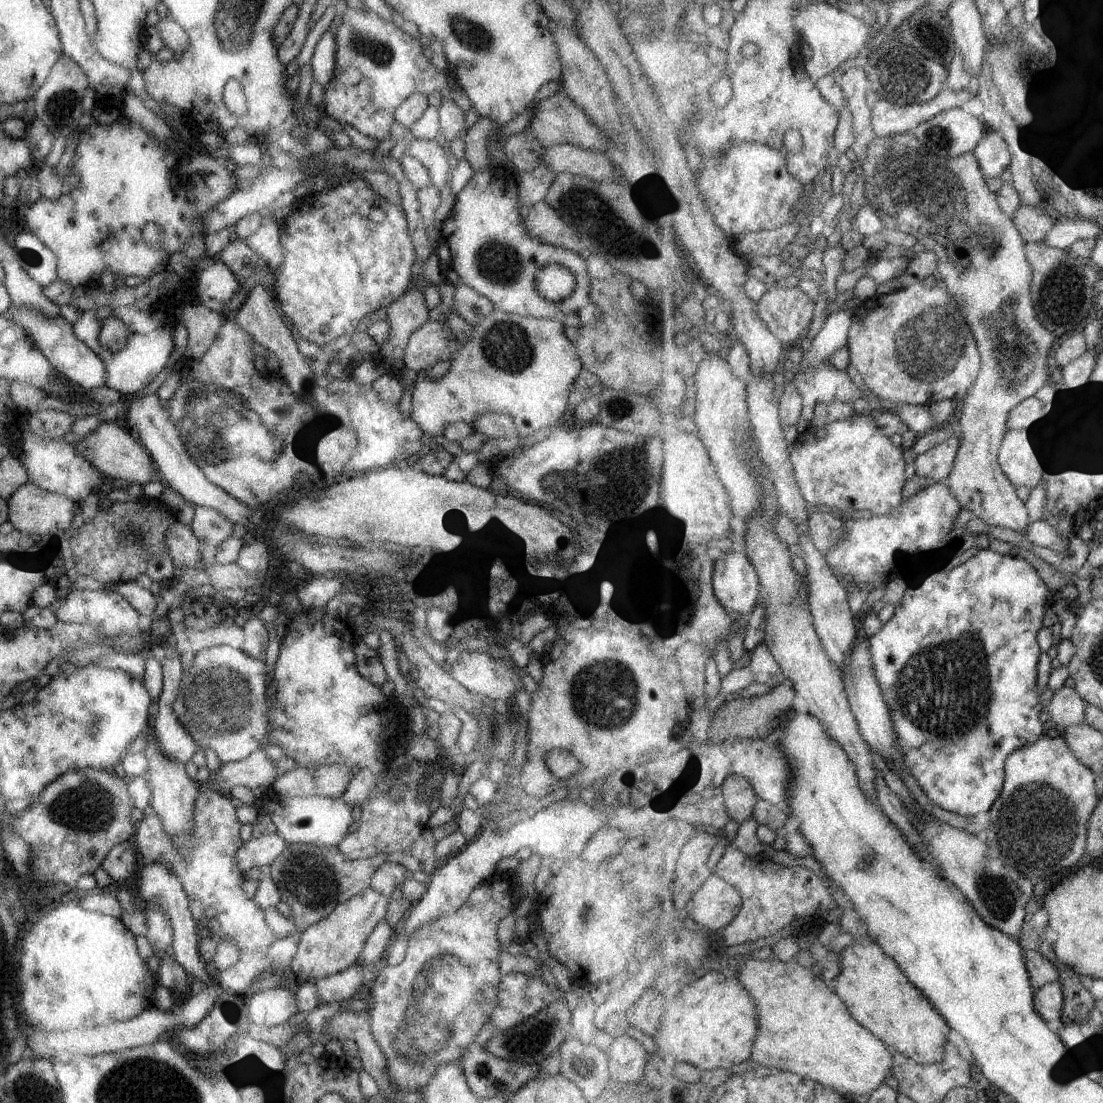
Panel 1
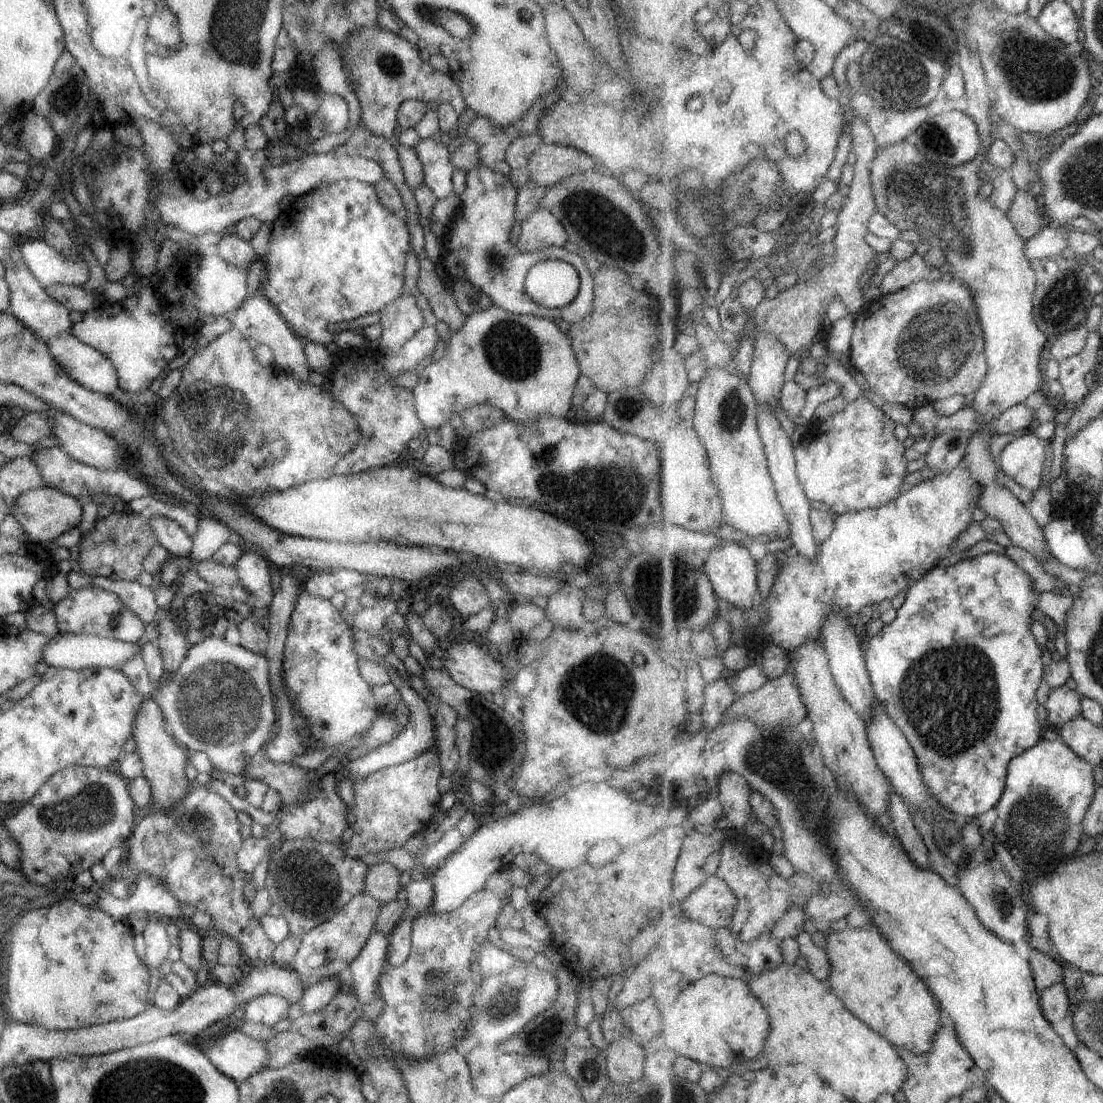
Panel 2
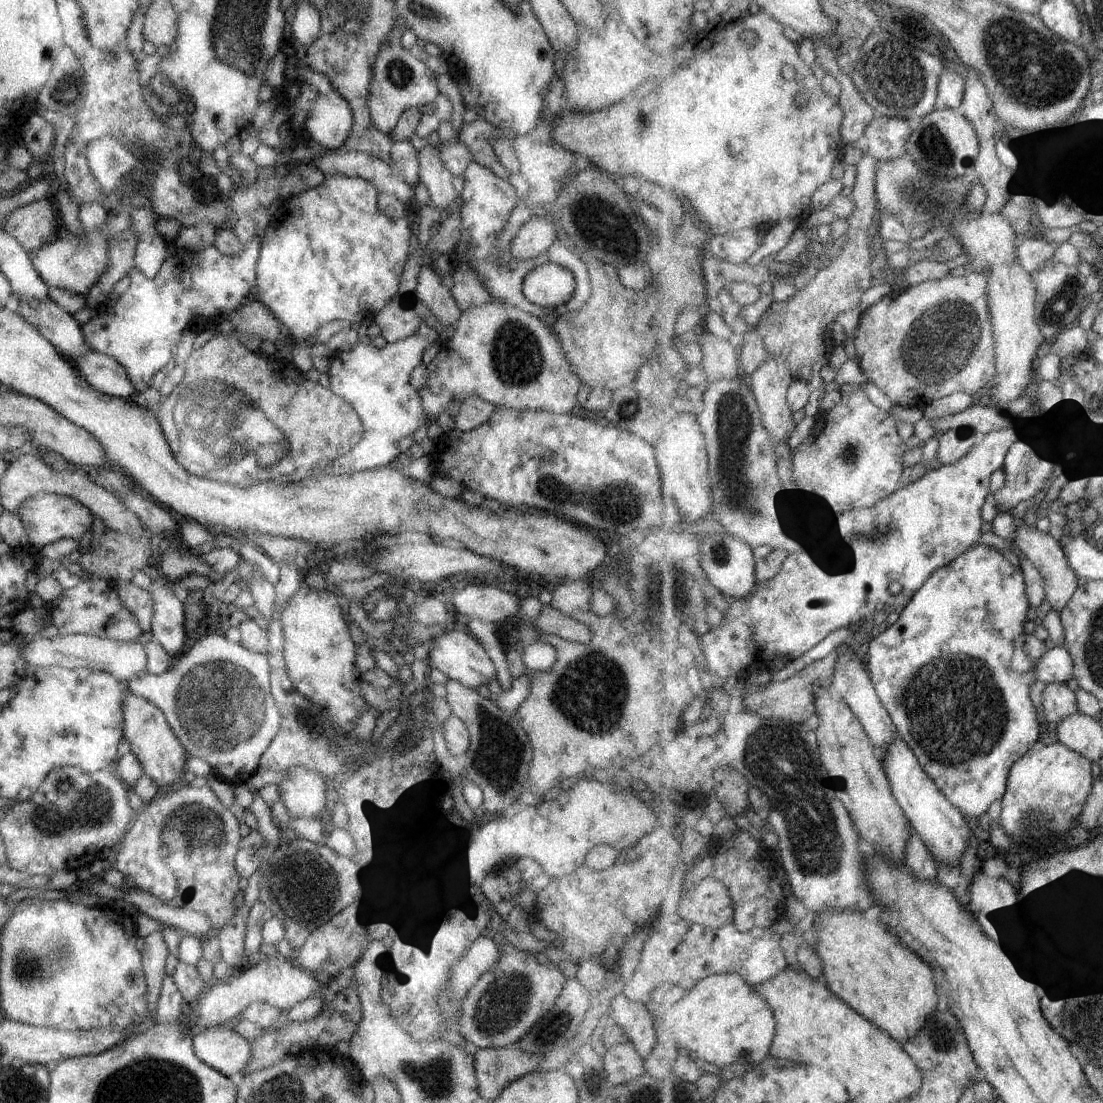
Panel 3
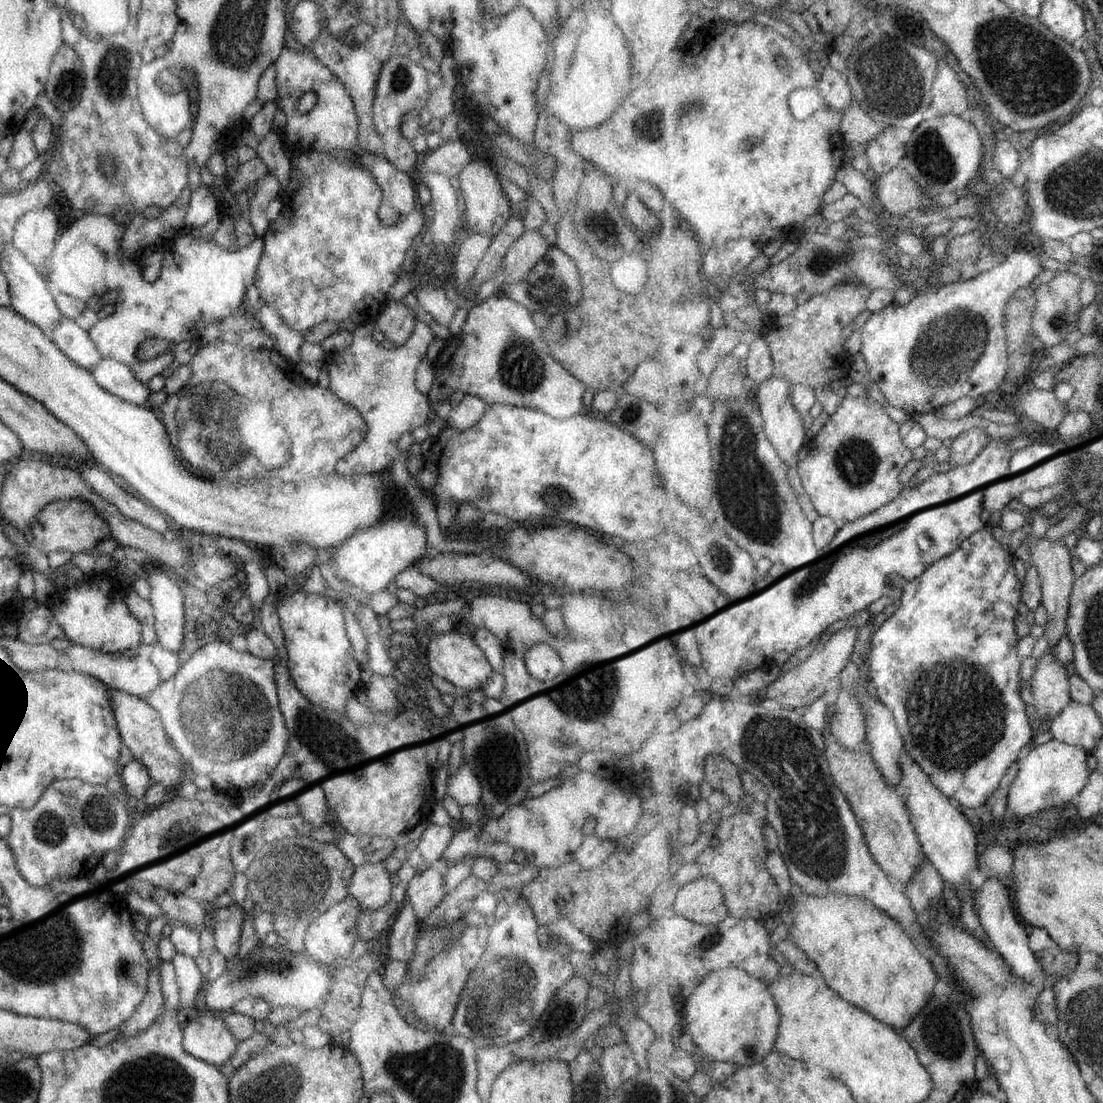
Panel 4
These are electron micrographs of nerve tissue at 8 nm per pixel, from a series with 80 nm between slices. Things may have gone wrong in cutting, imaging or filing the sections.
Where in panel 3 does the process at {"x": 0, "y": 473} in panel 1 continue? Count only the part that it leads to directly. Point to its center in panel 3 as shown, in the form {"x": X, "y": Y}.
{"x": 27, "y": 476}

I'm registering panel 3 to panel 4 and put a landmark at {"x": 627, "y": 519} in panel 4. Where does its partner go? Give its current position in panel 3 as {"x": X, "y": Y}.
{"x": 625, "y": 514}

